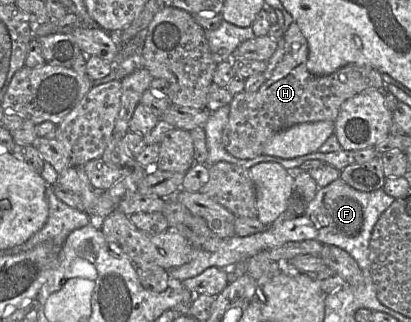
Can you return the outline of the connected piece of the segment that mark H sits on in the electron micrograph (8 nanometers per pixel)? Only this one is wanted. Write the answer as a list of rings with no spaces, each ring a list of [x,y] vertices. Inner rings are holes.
[[[293,21],[283,34],[284,55],[271,77],[256,92],[241,92],[229,105],[228,122],[222,132],[222,145],[238,159],[253,159],[263,154],[270,138],[294,125],[319,121],[334,122],[341,106],[353,96],[370,88],[381,90],[381,73],[369,67],[345,65],[329,75],[313,75],[307,69],[308,43]]]

